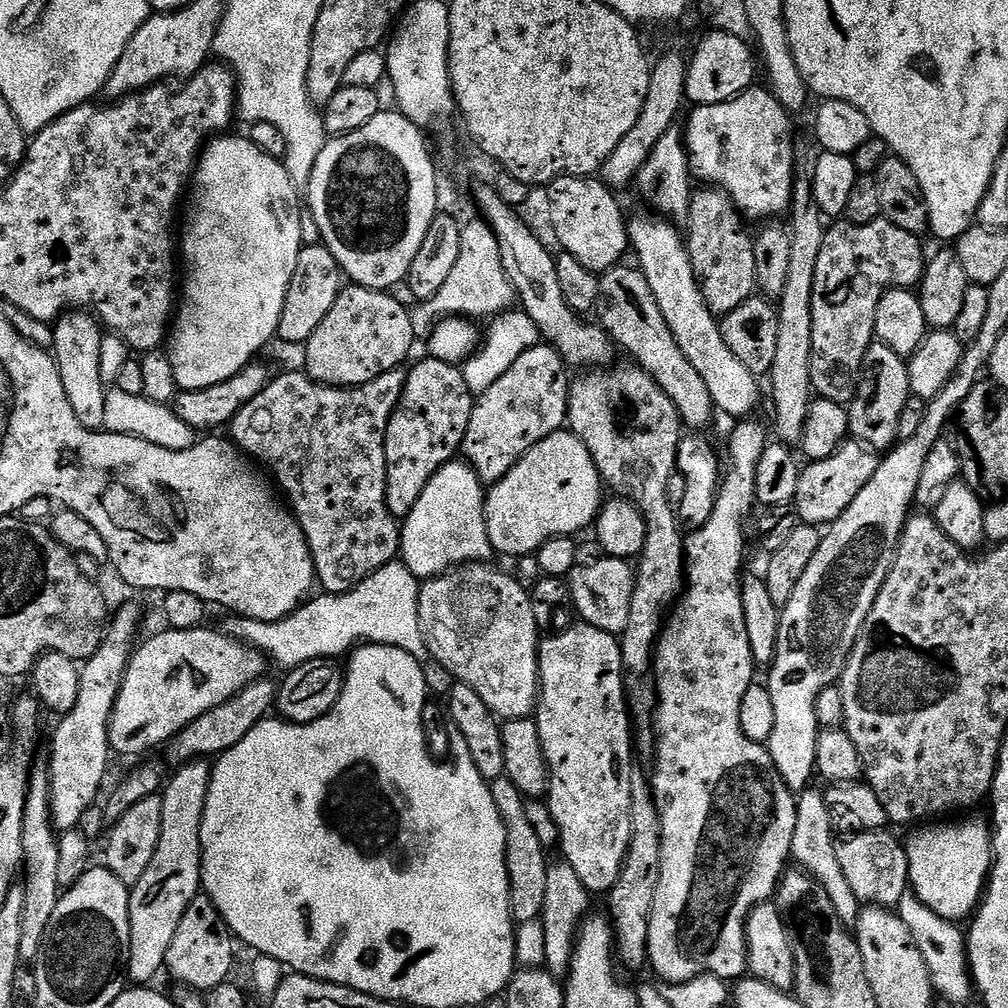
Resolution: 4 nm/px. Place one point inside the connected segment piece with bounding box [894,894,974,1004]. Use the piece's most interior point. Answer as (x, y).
(943, 948)

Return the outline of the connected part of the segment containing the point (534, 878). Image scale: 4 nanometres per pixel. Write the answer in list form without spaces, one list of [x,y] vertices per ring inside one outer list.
[[[507,776],[491,781],[494,806],[498,806],[498,814],[506,828],[506,870],[510,880],[510,906],[512,918],[517,925],[539,921],[546,902],[546,874],[550,863],[549,853],[538,842],[538,834],[534,834],[534,826],[530,826],[530,818],[526,818],[526,797],[510,782]]]

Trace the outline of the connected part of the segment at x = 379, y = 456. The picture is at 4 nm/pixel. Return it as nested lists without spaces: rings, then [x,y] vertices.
[[[398,367],[394,370],[386,370],[386,374],[378,374],[378,378],[374,378],[374,382],[366,382],[353,388],[331,388],[329,384],[320,384],[317,380],[312,380],[300,370],[284,372],[281,376],[279,373],[264,387],[262,394],[258,394],[258,398],[254,398],[254,402],[242,406],[242,410],[233,418],[230,425],[232,443],[257,465],[265,464],[272,471],[273,477],[271,476],[271,479],[274,481],[275,487],[282,493],[287,507],[306,534],[306,542],[314,562],[316,578],[319,587],[324,587],[321,589],[325,593],[340,596],[342,593],[350,591],[354,586],[358,586],[366,578],[370,578],[370,574],[374,574],[374,570],[382,570],[382,566],[386,566],[390,561],[399,557],[401,525],[398,523],[397,517],[392,516],[386,506],[386,446],[384,443],[386,442],[386,426],[390,426],[390,418],[402,398],[402,390],[407,377],[407,371],[403,367]]]

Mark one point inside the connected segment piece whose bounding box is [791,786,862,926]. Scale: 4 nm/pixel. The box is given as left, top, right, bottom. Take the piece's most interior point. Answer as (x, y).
(814, 847)

